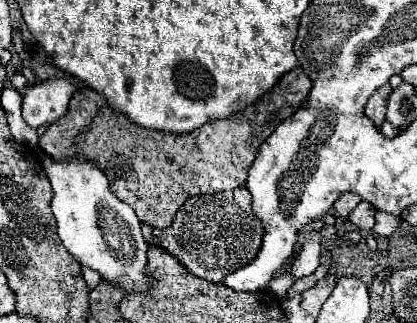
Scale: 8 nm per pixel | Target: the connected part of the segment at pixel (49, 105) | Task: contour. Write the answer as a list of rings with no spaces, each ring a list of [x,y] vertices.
[[[52,78],[38,84],[32,84],[24,94],[22,116],[30,128],[38,128],[46,122],[54,122],[60,118],[70,102],[76,86],[66,78]]]

